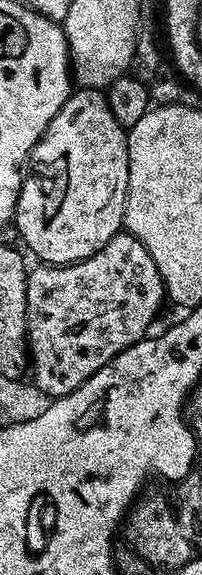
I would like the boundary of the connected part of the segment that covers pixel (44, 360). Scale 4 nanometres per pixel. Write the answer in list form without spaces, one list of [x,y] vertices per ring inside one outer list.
[[[123,230],[119,235],[113,237],[101,250],[97,250],[89,258],[78,260],[72,264],[45,264],[40,263],[39,268],[32,267],[27,274],[27,346],[29,349],[29,376],[33,383],[45,392],[49,397],[64,396],[73,390],[80,388],[86,380],[101,366],[105,366],[117,354],[121,354],[131,344],[144,339],[152,331],[151,323],[155,320],[155,315],[159,312],[159,307],[165,304],[165,293],[163,290],[163,279],[157,270],[157,264],[153,258],[149,258],[149,250],[141,246],[137,237],[132,236],[130,232]]]

